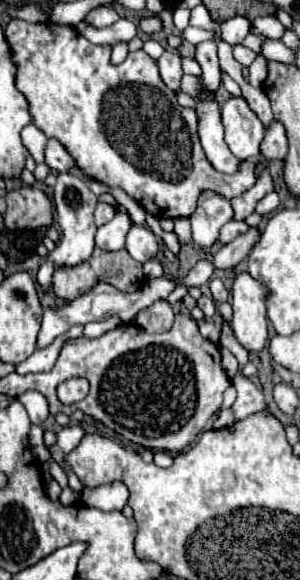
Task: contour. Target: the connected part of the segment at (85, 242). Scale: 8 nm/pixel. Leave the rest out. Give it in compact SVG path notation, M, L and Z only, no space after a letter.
M65 172L57 176L57 184L53 187L53 204L57 208L57 222L63 230L63 236L57 248L49 252L47 260L53 262L55 268L63 268L63 266L71 268L71 266L87 262L87 258L91 258L93 248L95 248L97 227L94 224L94 211L97 196L87 188L87 184L81 178Z

